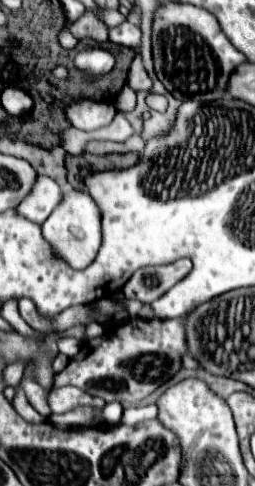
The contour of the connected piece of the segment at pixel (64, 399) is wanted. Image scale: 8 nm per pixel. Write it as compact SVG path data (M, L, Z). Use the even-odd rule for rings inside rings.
M58 387L48 393L48 405L52 413L66 413L74 409L76 405L92 405L92 407L104 407L104 401L100 397L92 397L78 387Z

